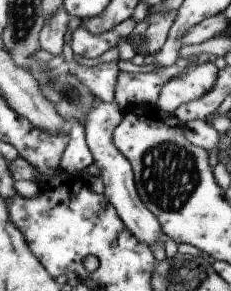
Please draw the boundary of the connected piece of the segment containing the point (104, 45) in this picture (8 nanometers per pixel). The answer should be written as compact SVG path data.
M128 17L112 30L97 35L85 31L85 28L79 25L70 36L69 43L72 53L73 55L79 55L79 57L95 59L95 57L99 57L107 48L116 45L119 37L128 36L134 24L133 18Z

